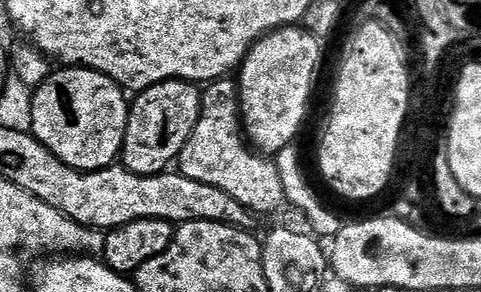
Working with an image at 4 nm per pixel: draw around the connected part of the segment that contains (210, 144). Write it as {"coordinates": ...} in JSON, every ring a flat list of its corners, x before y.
{"coordinates":[[232,78,211,81,201,91,200,97,202,106,198,126,194,126,186,146,182,146,179,172,186,178,194,178,194,182,207,182,210,186,218,186,218,190,226,190,230,198,242,202,242,206,254,214,276,212,285,207,282,174,278,174,275,159,254,150,244,135,239,83]]}

